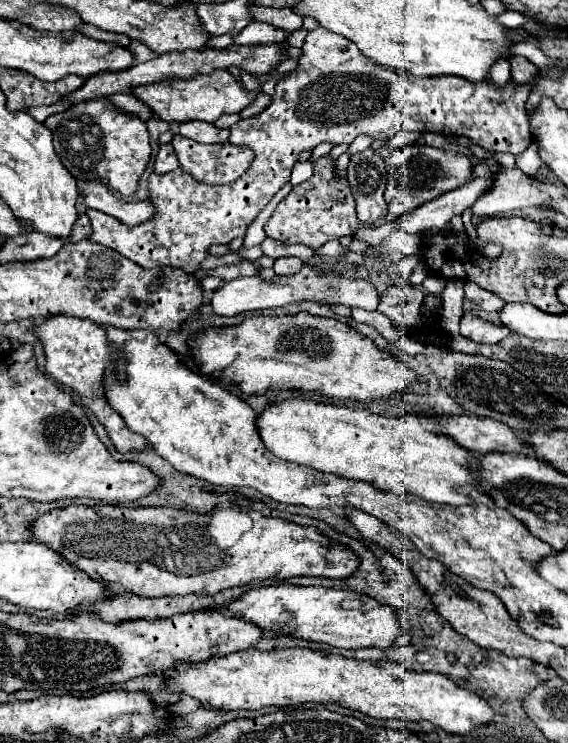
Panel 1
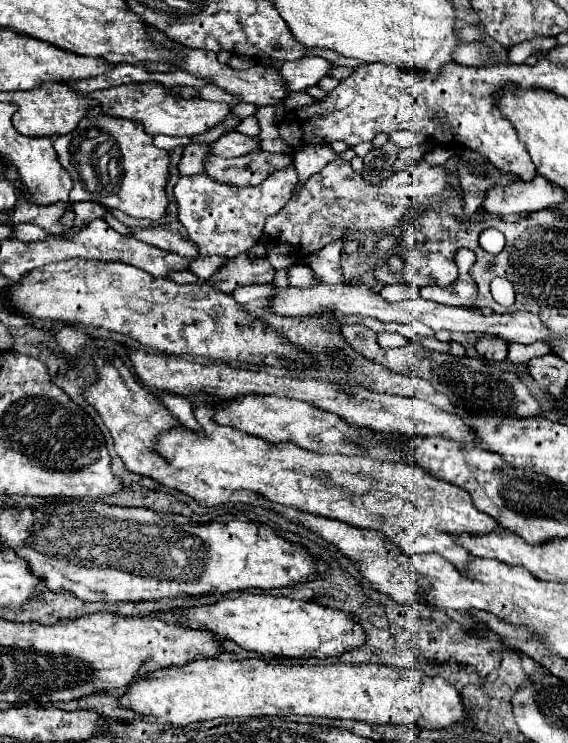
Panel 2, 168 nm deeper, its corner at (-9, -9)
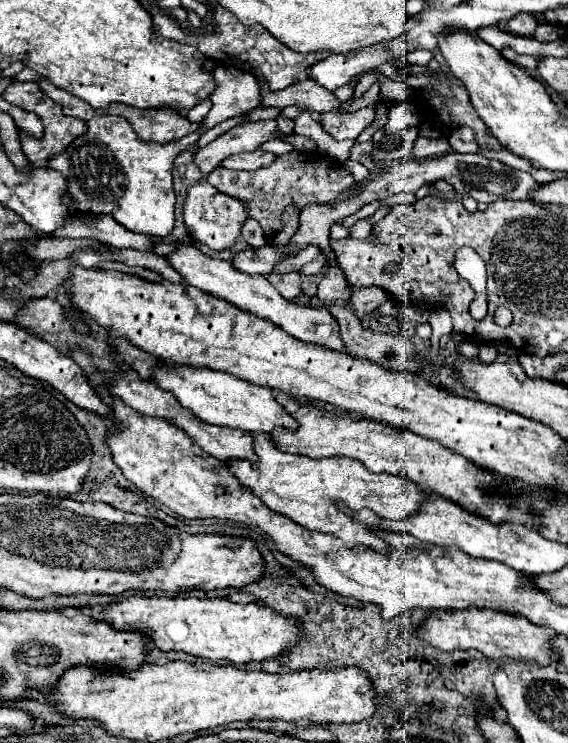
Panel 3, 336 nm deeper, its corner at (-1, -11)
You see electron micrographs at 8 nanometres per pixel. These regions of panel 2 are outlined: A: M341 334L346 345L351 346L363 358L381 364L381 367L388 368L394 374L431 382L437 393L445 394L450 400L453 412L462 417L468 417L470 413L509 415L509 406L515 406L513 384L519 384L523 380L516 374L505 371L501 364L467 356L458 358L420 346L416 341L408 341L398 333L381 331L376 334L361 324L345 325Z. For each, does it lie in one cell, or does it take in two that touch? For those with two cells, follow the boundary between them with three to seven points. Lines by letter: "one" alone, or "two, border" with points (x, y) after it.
A: two, border (377, 334), (377, 342), (383, 348), (399, 347), (407, 340)

